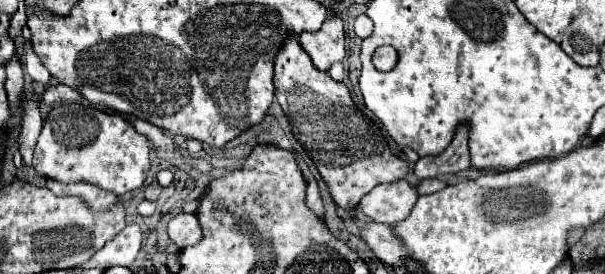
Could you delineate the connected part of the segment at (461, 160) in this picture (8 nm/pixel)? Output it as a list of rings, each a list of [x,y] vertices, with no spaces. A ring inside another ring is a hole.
[[[464,127],[458,129],[456,139],[440,153],[420,157],[414,165],[414,173],[420,179],[440,177],[448,173],[460,173],[470,167],[470,151],[468,151],[468,131]]]

